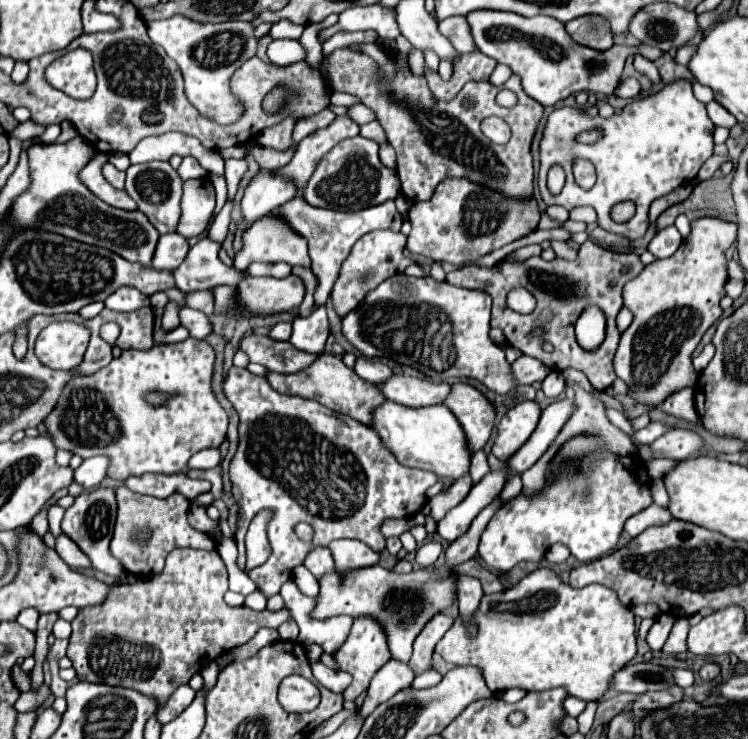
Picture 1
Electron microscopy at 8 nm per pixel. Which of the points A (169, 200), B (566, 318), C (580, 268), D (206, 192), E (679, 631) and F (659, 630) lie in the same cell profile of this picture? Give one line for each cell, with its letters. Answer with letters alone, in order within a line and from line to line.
A
B C
D
E
F

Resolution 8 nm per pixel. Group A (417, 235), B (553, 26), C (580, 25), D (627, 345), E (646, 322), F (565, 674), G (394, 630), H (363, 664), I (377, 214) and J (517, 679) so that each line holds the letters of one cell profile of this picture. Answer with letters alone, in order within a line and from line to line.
A
B
C
D E
F J
G
H
I

